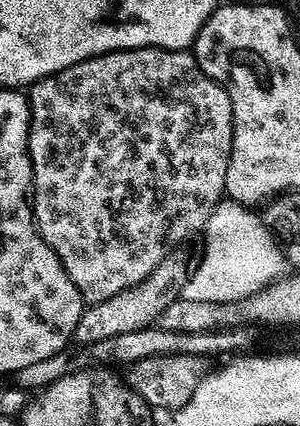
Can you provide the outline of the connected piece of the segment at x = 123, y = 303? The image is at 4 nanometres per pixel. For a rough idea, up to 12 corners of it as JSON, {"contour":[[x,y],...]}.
{"contour":[[169,253],[142,283],[78,319],[87,347],[155,326],[182,297],[190,265]]}

